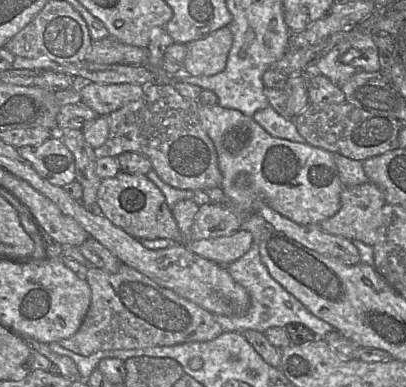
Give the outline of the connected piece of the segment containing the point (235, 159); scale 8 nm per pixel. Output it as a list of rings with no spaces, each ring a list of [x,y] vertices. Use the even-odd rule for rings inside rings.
[[[200,105],[199,119],[202,128],[212,140],[217,152],[218,167],[222,174],[221,189],[231,201],[231,206],[208,203],[199,207],[191,228],[191,241],[230,236],[240,230],[244,219],[262,206],[268,206],[300,225],[320,224],[334,216],[341,206],[341,193],[344,185],[339,177],[333,153],[287,139],[275,138],[268,134],[253,117],[239,110],[223,108],[217,105]],[[246,173],[249,186],[236,186],[236,176]]]

